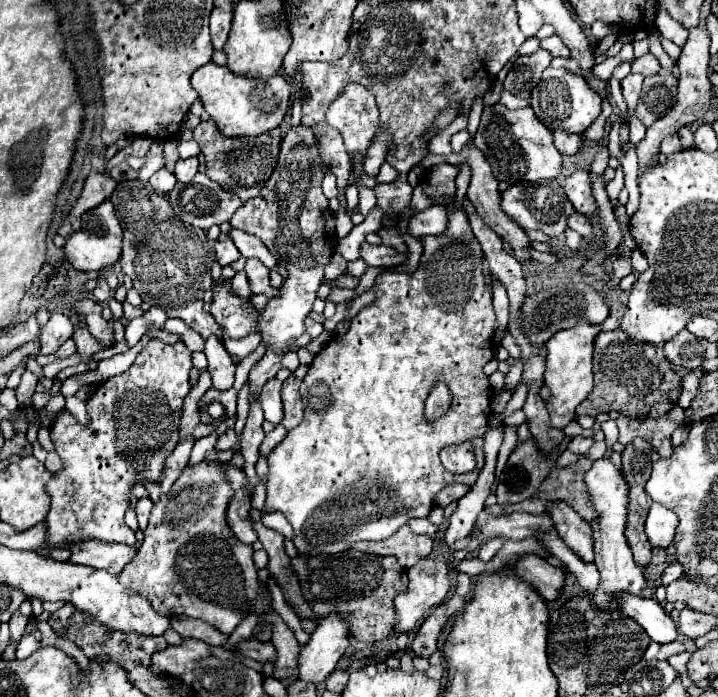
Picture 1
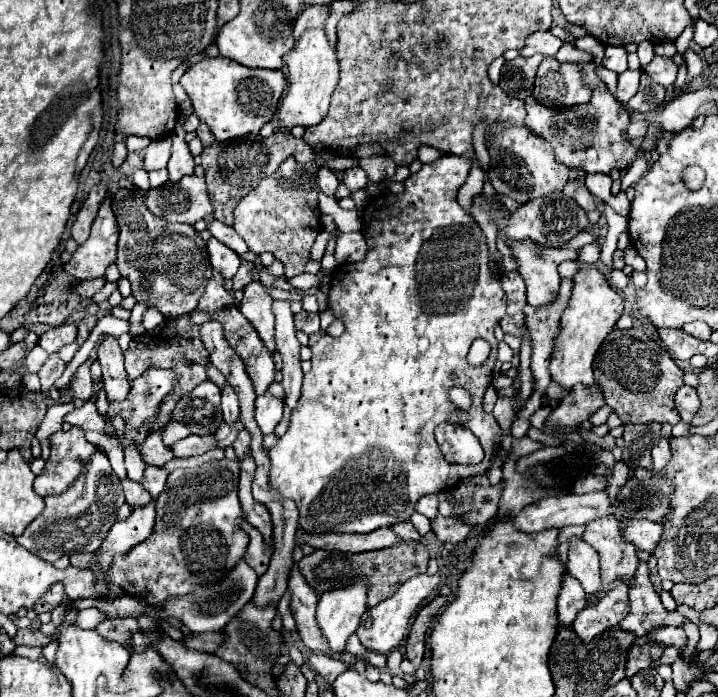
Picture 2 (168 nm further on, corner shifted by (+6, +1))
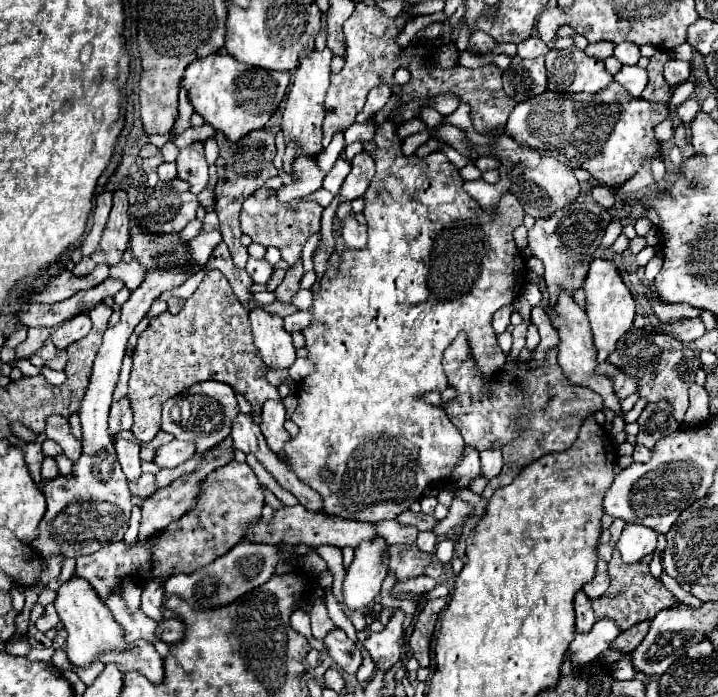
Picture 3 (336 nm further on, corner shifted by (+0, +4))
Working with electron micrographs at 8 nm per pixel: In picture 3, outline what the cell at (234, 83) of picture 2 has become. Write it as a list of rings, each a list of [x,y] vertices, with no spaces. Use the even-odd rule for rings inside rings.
[[[226,52],[210,54],[208,58],[194,60],[182,78],[182,86],[188,90],[194,110],[216,130],[224,132],[230,142],[238,142],[252,130],[264,128],[270,116],[276,112],[280,100],[290,84],[288,72],[272,72],[258,66],[242,64]]]

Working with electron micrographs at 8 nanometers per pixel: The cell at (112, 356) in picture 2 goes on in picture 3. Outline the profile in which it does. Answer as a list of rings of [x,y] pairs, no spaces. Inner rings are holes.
[[[122,398],[120,402],[114,402],[110,408],[110,420],[108,420],[110,436],[116,436],[122,430],[132,428],[132,412],[130,412],[130,402],[128,398]]]

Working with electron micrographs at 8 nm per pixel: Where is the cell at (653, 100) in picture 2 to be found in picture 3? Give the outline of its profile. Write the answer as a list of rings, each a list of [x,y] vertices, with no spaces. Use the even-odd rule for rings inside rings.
[[[656,50],[656,54],[650,58],[650,64],[648,64],[648,86],[642,92],[642,98],[650,100],[650,102],[668,102],[670,100],[672,88],[666,84],[664,76],[662,76],[664,64],[668,60],[670,60],[670,54],[668,52],[660,52],[660,50]]]

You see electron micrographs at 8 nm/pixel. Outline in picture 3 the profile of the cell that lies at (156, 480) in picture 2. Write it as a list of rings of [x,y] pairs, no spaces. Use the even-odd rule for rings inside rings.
[[[142,474],[136,482],[130,482],[128,484],[128,488],[130,488],[130,492],[132,492],[132,496],[150,496],[150,494],[154,494],[156,492],[156,488],[154,488],[154,474]]]

